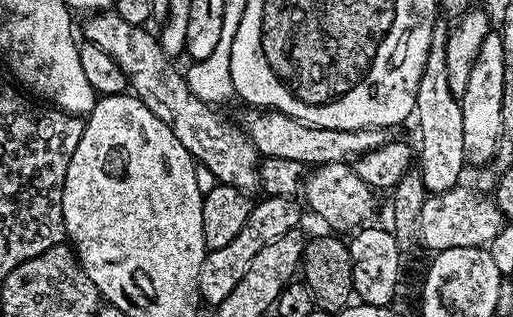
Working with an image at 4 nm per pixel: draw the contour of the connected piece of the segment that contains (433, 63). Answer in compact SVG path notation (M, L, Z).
M438 23L433 28L427 63L419 78L415 122L421 138L415 141L415 166L421 172L426 194L458 188L461 172L467 169L463 155L463 111L458 97L451 95L447 80L447 39L450 26Z

